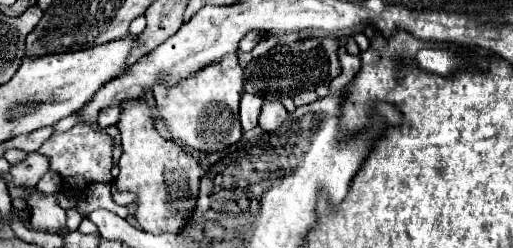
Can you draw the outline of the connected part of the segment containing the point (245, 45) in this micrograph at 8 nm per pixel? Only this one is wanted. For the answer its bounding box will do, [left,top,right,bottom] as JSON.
[240,31,264,51]

